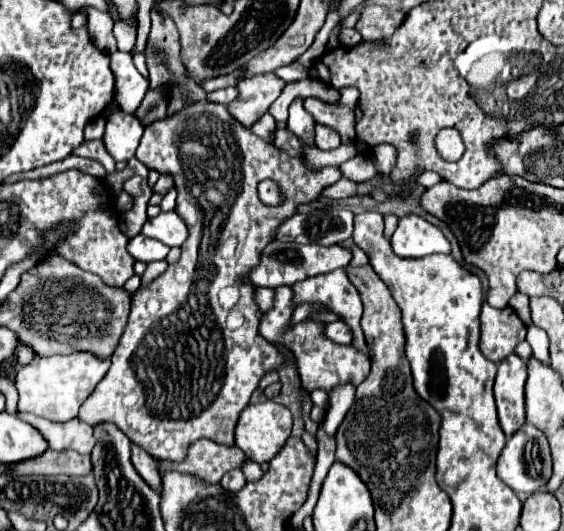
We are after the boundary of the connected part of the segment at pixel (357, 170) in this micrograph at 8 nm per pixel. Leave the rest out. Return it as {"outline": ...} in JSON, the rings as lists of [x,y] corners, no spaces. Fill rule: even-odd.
{"outline":[[[353,157],[351,161],[341,165],[341,171],[343,171],[343,177],[357,181],[357,183],[367,181],[377,175],[377,169],[369,157]]]}

